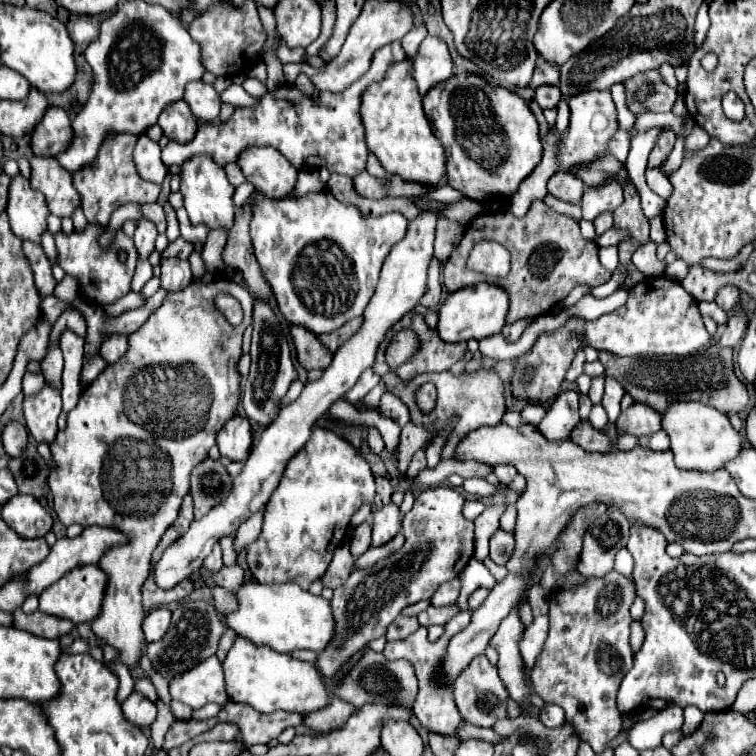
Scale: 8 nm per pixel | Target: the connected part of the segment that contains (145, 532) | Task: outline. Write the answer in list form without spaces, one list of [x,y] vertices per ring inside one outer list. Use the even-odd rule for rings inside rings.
[[[207,273],[199,283],[189,285],[179,293],[165,297],[163,305],[149,315],[149,319],[129,335],[129,349],[117,365],[109,365],[93,383],[85,387],[75,409],[69,411],[67,429],[57,435],[51,445],[57,471],[49,475],[47,483],[53,493],[55,513],[63,525],[79,523],[83,527],[115,527],[129,537],[127,545],[107,551],[99,567],[109,575],[107,595],[103,599],[101,615],[93,621],[95,635],[119,651],[117,663],[127,665],[129,671],[141,661],[145,649],[145,637],[141,621],[145,611],[141,607],[141,585],[149,577],[151,553],[157,547],[165,529],[177,519],[181,499],[189,493],[191,469],[207,457],[207,451],[215,445],[215,437],[223,423],[235,415],[241,399],[237,361],[241,357],[243,331],[251,325],[253,297],[249,291],[229,279]],[[229,293],[243,307],[243,323],[229,325],[227,319],[215,307],[215,295]],[[117,373],[127,375],[121,383],[115,381]]]

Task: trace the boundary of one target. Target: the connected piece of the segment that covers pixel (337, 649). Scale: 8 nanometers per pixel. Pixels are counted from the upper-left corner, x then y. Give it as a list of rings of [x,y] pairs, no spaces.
[[[429,487],[429,489],[421,491],[415,497],[411,511],[403,517],[405,547],[399,549],[397,553],[377,561],[373,567],[363,567],[363,569],[355,567],[351,571],[349,579],[345,581],[345,585],[341,587],[341,593],[339,593],[339,589],[335,589],[335,595],[331,599],[331,609],[333,609],[333,617],[335,617],[335,637],[331,639],[331,645],[327,645],[327,649],[323,649],[323,653],[319,653],[317,663],[315,663],[319,673],[323,675],[325,685],[335,685],[337,675],[343,669],[343,665],[355,653],[365,649],[371,639],[385,635],[389,623],[395,621],[395,617],[403,611],[405,605],[413,605],[417,601],[431,599],[439,585],[451,581],[453,577],[457,577],[463,571],[463,567],[467,565],[467,561],[473,555],[473,523],[461,515],[463,501],[465,499],[451,487]]]

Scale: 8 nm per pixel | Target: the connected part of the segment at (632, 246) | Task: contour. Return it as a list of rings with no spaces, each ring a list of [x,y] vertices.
[[[627,179],[627,181],[619,181],[619,185],[623,187],[625,193],[625,201],[623,205],[613,213],[615,215],[615,223],[613,227],[617,229],[625,229],[629,235],[627,239],[623,239],[617,249],[619,249],[619,267],[627,269],[627,279],[623,281],[623,289],[631,289],[635,287],[639,281],[645,279],[645,275],[631,263],[631,255],[649,241],[649,221],[643,215],[641,203],[639,203],[639,193],[635,189],[635,185]]]

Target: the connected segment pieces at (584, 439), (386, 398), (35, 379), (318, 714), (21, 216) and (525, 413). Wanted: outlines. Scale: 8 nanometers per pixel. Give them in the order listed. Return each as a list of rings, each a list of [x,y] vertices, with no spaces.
[[[581,421],[571,431],[571,441],[575,441],[585,451],[599,451],[599,453],[611,451],[611,447],[613,447],[611,437],[601,429],[595,429],[589,421]]]
[[[385,393],[381,397],[381,405],[379,405],[379,413],[381,417],[393,417],[393,421],[397,421],[397,425],[407,425],[409,423],[409,411],[407,407],[401,403],[401,399],[397,399],[391,393]]]
[[[25,373],[23,377],[23,395],[29,397],[31,393],[39,393],[39,389],[43,389],[45,385],[45,377],[39,373],[39,375],[33,375],[33,373]]]
[[[335,697],[327,707],[315,711],[315,713],[309,713],[305,719],[305,725],[319,731],[319,733],[327,733],[327,731],[333,731],[337,727],[343,725],[343,721],[347,721],[347,717],[355,711],[353,705],[341,701],[339,697]]]
[[[15,175],[9,187],[7,213],[11,219],[11,229],[21,241],[41,243],[41,235],[47,231],[47,201],[43,193],[33,191],[29,179]]]
[[[527,403],[527,407],[521,409],[523,421],[527,421],[527,423],[537,423],[537,425],[539,425],[539,421],[543,419],[545,413],[547,413],[547,409],[545,409],[543,403]]]

